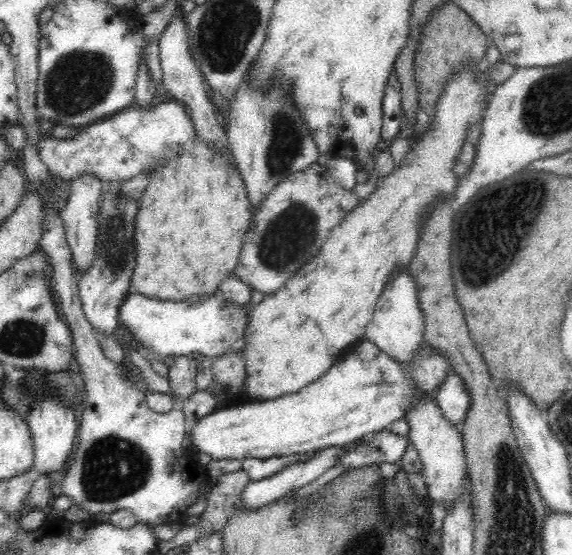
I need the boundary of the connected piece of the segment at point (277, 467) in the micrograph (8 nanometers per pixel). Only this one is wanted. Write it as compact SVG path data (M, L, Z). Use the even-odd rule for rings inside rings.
M314 451L303 454L290 454L289 456L271 458L246 458L242 460L242 470L247 472L251 481L259 481L281 473L282 468L291 466L295 462L305 462L315 456Z

